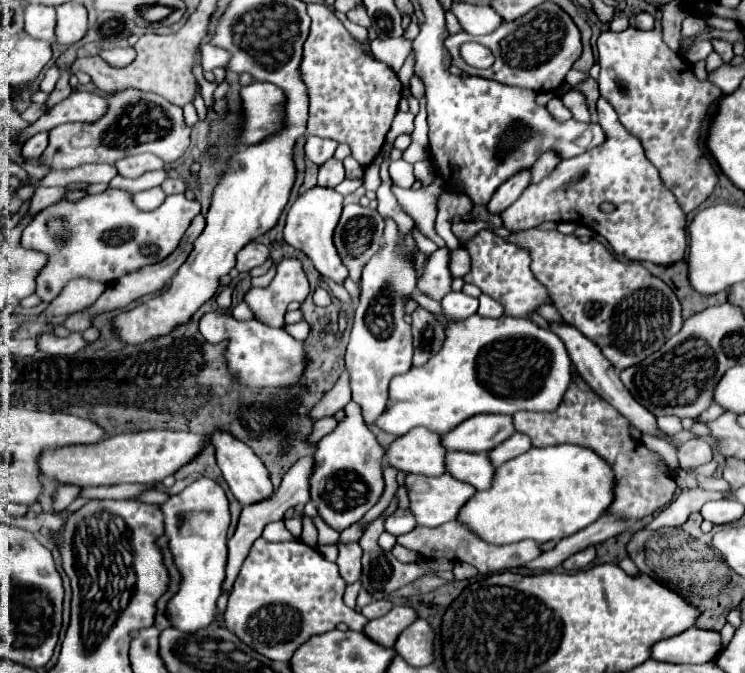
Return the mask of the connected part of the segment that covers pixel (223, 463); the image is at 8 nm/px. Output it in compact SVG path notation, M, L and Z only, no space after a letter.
M214 430L210 434L210 442L216 450L216 462L224 474L224 480L228 482L232 494L238 498L238 502L244 504L252 504L258 500L264 500L272 494L272 482L268 476L268 470L264 466L264 462L254 454L254 450L250 446L246 446L244 442L240 442L238 438L234 438L232 434L224 432L224 430Z

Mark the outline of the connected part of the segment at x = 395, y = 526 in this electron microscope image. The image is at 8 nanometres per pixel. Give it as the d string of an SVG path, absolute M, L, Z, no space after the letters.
M396 510L384 522L386 532L390 532L392 536L400 536L400 534L412 530L414 526L416 526L416 522L412 522L412 514L408 514L408 510Z

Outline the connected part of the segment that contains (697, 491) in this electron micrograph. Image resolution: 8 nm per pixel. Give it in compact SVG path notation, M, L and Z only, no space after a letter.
M694 488L694 490L682 490L680 496L668 504L646 528L648 530L658 530L664 526L682 526L686 522L686 518L692 512L698 512L708 500L716 500L722 498L722 492L708 492L702 488Z

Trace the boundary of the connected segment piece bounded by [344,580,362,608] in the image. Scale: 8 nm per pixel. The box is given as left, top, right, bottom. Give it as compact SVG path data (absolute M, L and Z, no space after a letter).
M358 580L358 582L354 582L354 584L350 584L350 586L346 588L346 594L344 594L344 604L346 604L346 606L350 606L350 608L354 608L354 606L356 606L356 596L358 596L360 588L362 588L360 580Z

